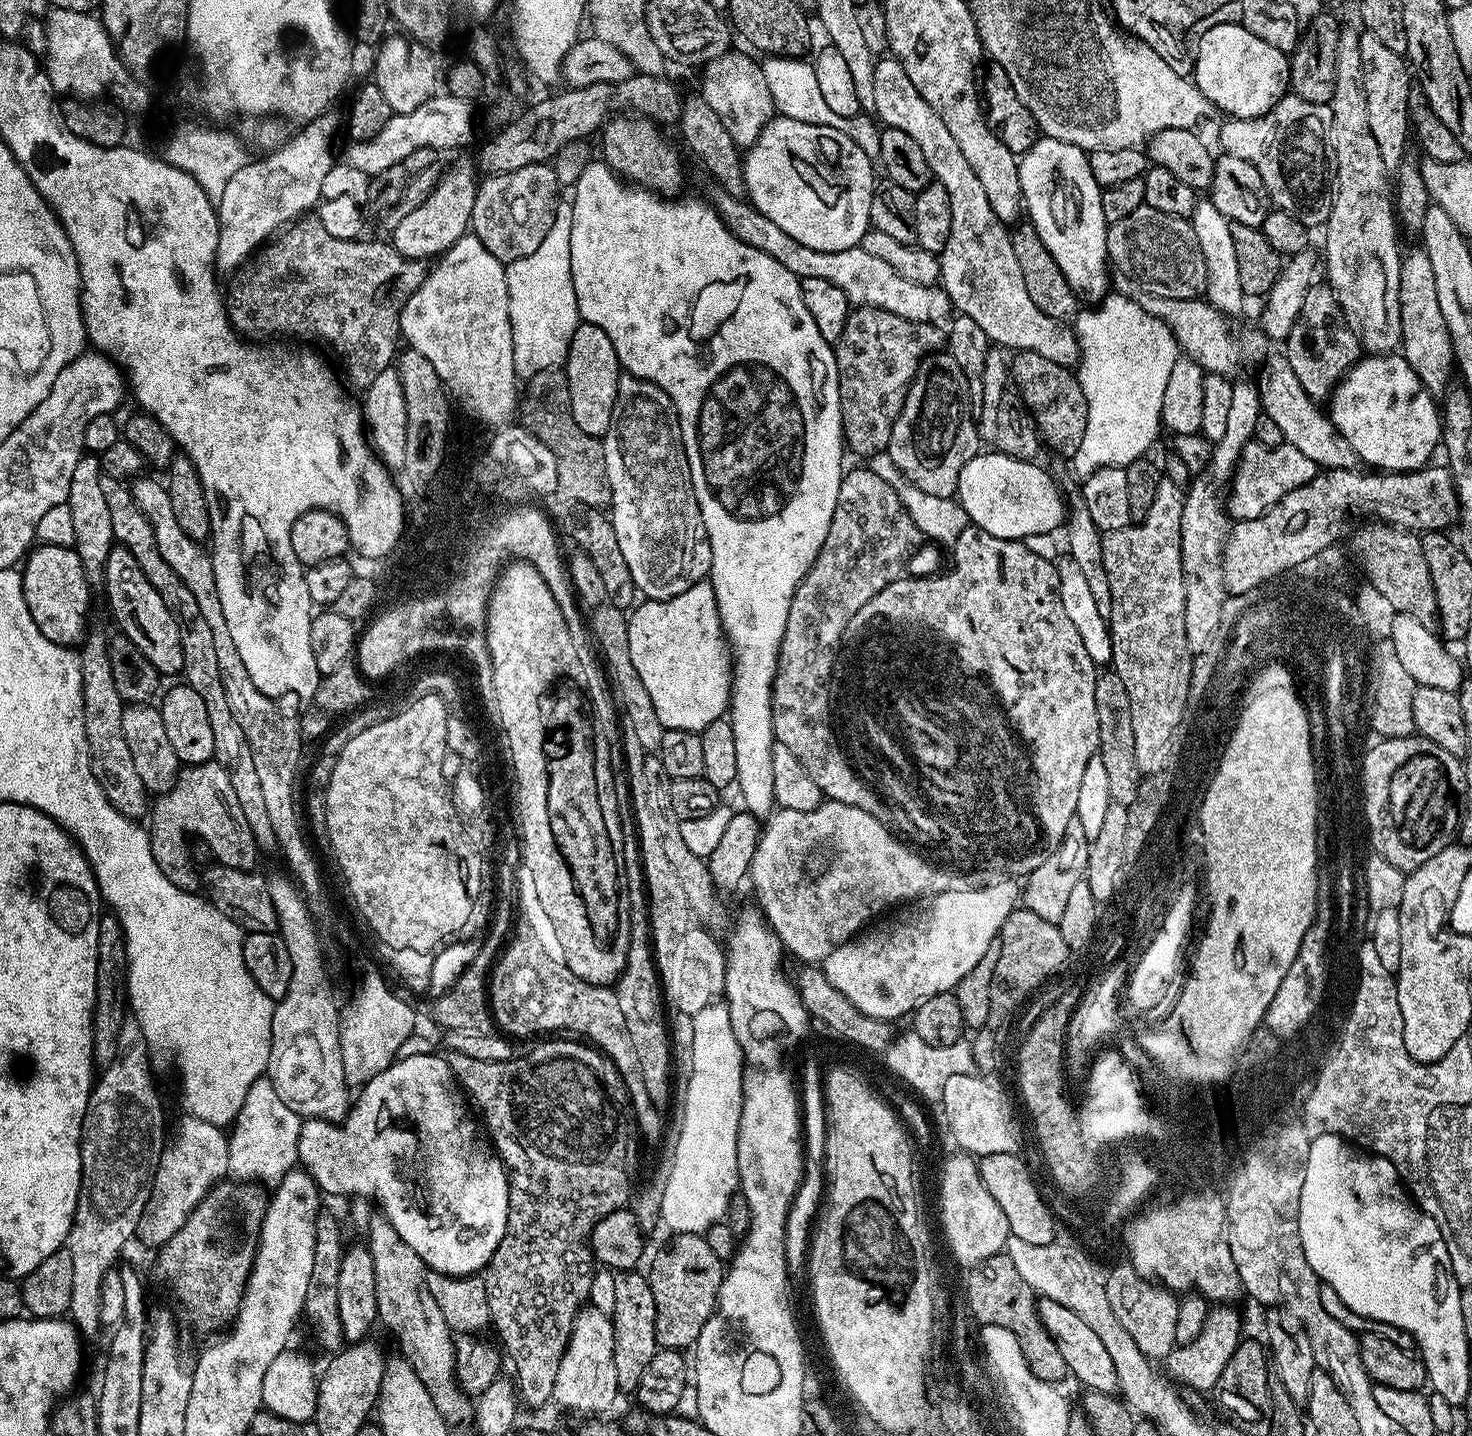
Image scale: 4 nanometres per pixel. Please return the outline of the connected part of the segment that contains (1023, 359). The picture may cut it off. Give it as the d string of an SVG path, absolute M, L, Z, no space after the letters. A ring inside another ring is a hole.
M1016 352L1010 360L1010 380L1030 410L1047 451L1049 448L1065 458L1075 456L1078 446L1082 446L1082 434L1086 434L1088 417L1086 394L1082 394L1075 371L1063 368L1058 362L1050 362L1050 358L1042 358L1042 354Z

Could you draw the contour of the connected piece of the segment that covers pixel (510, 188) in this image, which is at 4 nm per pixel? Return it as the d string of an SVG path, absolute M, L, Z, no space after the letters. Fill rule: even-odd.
M551 163L530 164L522 169L511 170L510 173L498 173L496 175L485 175L479 181L474 198L474 210L472 211L472 223L470 225L471 235L477 236L506 266L513 264L518 258L526 258L546 242L546 234L550 234L550 226L554 226L556 217L556 206L561 203L560 180L552 169Z

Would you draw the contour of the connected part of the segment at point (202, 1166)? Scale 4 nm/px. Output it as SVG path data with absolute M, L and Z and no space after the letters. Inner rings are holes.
M187 1115L183 1117L176 1136L165 1147L160 1156L159 1168L155 1174L153 1193L148 1201L147 1210L143 1212L139 1225L136 1227L137 1241L141 1241L151 1250L158 1250L169 1241L185 1225L186 1218L196 1208L198 1202L208 1195L211 1188L221 1183L229 1175L229 1144L227 1133L210 1122Z

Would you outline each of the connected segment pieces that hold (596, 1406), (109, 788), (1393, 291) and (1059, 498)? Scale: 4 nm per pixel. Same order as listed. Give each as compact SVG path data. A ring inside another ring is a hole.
M591 1306L581 1308L570 1334L570 1342L558 1366L558 1378L554 1378L552 1400L568 1412L581 1412L584 1418L596 1418L608 1414L620 1392L618 1377L614 1371L614 1330L612 1317Z
M94 628L85 635L78 648L82 666L84 725L88 753L92 759L92 773L94 778L98 778L110 806L114 806L118 814L140 822L149 815L150 793L145 788L142 778L138 778L138 770L134 767L130 746L126 746L126 734L122 734L122 714L126 705L118 694L118 686L114 686L114 674L110 674L109 633Z
M1341 27L1338 42L1338 62L1336 63L1336 81L1334 82L1334 98L1330 105L1332 110L1332 126L1330 129L1330 144L1334 149L1334 191L1332 193L1332 209L1327 224L1323 225L1324 232L1324 256L1322 252L1322 264L1328 267L1326 283L1336 293L1336 301L1339 302L1352 333L1360 339L1361 349L1368 354L1392 354L1401 347L1400 335L1402 334L1402 318L1400 317L1400 262L1402 248L1396 245L1396 232L1398 233L1398 221L1394 211L1394 192L1390 187L1390 169L1382 162L1382 154L1378 150L1378 142L1374 142L1374 134L1370 134L1370 114L1366 110L1366 86L1362 74L1362 50L1360 49L1361 29Z
M989 450L979 452L962 468L959 475L957 499L966 510L969 521L977 528L986 530L996 538L1025 540L1034 535L1050 536L1054 530L1063 527L1066 520L1066 502L1053 478L1033 461L1010 458L1008 455Z

